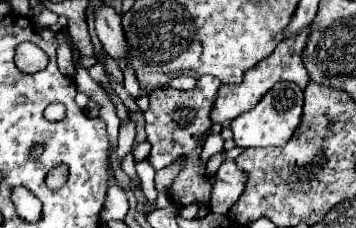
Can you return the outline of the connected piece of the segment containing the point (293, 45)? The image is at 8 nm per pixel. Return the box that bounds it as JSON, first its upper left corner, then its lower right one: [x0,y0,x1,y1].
[211,28,309,124]

